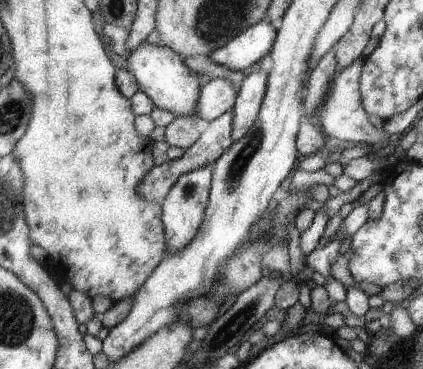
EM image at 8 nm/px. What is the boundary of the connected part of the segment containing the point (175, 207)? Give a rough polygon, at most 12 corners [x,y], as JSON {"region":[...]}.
{"region":[[213,163],[183,174],[164,199],[166,254],[206,218]]}

